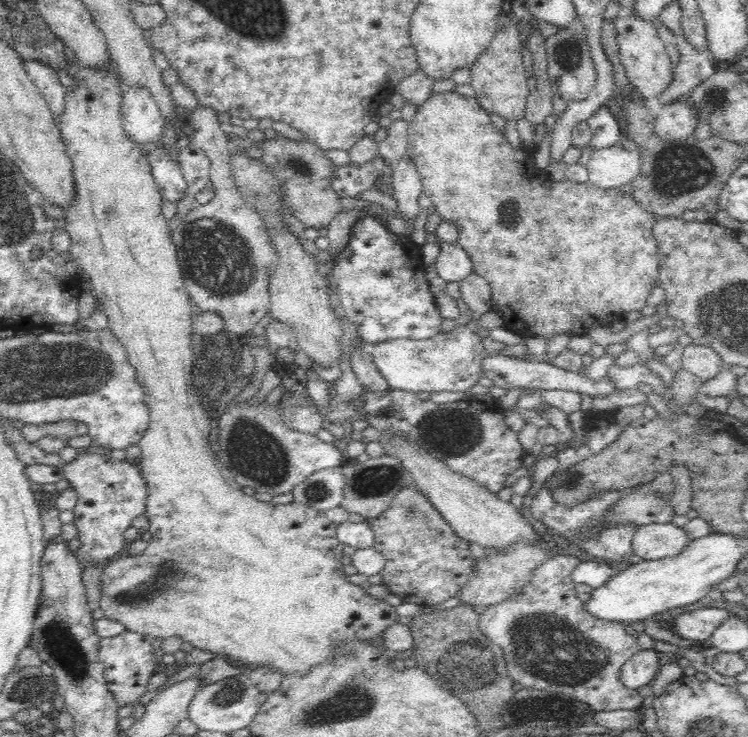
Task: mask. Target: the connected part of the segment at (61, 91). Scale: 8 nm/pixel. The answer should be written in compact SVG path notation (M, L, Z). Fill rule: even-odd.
M24 60L24 68L30 77L30 80L39 90L44 101L50 106L53 113L54 123L59 126L60 114L64 110L65 87L62 86L56 71L48 65L36 60Z

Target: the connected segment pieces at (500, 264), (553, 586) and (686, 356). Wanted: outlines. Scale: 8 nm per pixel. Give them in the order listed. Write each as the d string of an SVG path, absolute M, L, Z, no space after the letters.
M444 91L442 94L431 93L429 98L418 107L416 116L409 122L408 135L408 158L416 164L416 169L422 177L422 192L430 198L430 202L436 213L442 220L454 223L458 226L458 239L456 245L460 246L474 263L476 274L484 277L490 283L492 296L490 296L491 309L501 314L504 320L503 326L513 333L526 335L543 335L549 340L555 334L580 335L592 331L595 333L599 327L608 327L612 322L627 318L628 315L641 311L647 304L654 287L659 281L660 256L653 237L653 224L655 218L636 202L631 193L622 189L604 190L592 184L576 184L564 177L564 181L551 181L551 177L545 169L536 167L533 157L536 151L534 144L522 144L520 150L513 150L506 137L499 133L493 126L489 115L478 105L475 98L464 97L455 91Z
M552 555L539 564L530 575L530 582L520 586L516 596L510 596L499 604L485 607L479 615L480 631L491 643L503 650L508 676L524 688L537 688L562 693L584 702L598 712L612 710L638 710L644 697L636 689L630 689L620 681L622 666L642 650L637 638L624 631L622 623L590 616L586 600L579 600L571 574L580 564L577 557Z
M687 345L682 348L681 359L681 368L701 381L714 378L725 367L718 353L714 352L709 346Z

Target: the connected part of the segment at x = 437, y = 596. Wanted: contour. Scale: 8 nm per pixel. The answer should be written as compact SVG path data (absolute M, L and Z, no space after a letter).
M409 484L402 488L384 514L366 522L374 532L373 547L386 559L380 572L382 585L398 595L404 604L414 603L424 608L442 604L457 598L470 583L470 574L474 572L470 542L456 535L415 486Z

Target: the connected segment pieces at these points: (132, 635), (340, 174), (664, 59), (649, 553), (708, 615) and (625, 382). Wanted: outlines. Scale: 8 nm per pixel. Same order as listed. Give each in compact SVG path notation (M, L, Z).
M125 630L122 634L104 638L99 642L98 658L104 667L106 683L120 707L126 704L135 706L135 702L147 692L148 680L155 674L152 639L151 636Z
M376 155L370 162L367 162L363 165L356 165L354 163L350 163L349 165L336 165L334 169L331 185L335 190L335 193L339 196L339 198L360 198L360 194L362 192L366 192L366 190L374 190L374 192L388 192L389 195L394 198L392 193L392 172L393 167L388 165L388 161L386 159L380 157L380 155Z
M624 16L614 19L616 41L619 47L619 59L624 67L626 76L635 88L635 94L643 100L655 98L669 87L673 77L674 66L665 45L658 35L653 21L645 20L640 16Z
M646 524L637 528L632 550L643 559L660 560L676 556L690 542L686 532L674 524Z
M705 607L678 615L673 625L682 639L703 641L730 616L728 609Z
M640 363L626 367L612 365L605 369L605 377L611 380L617 390L630 390L636 388L638 384L648 384L659 395L668 390L667 385L662 381L662 377Z

